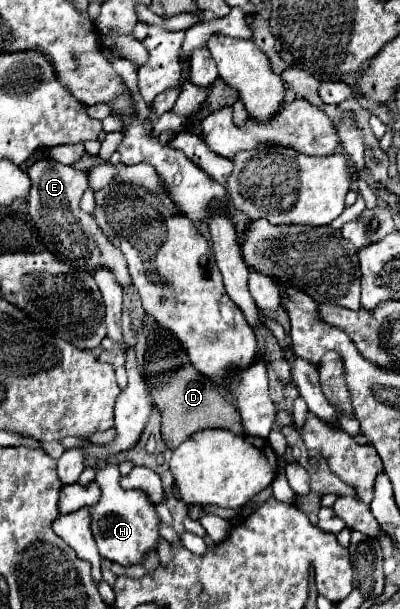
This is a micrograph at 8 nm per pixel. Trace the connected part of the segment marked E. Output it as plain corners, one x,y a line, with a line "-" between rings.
52,159
36,161
28,167
28,175
32,179
32,189
28,195
28,213
32,221
36,223
36,229
40,233
42,243
50,249
50,253
56,255
56,259
66,261
74,269
92,271
96,267
108,267
114,271
116,281
120,285
130,283
130,275
126,269
124,255
108,235
96,225
96,219
80,209
82,193
88,189
88,179
82,171
76,171
74,167
60,165

